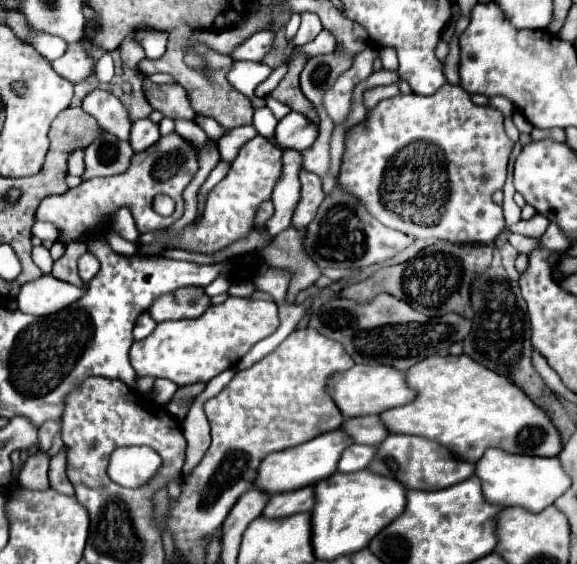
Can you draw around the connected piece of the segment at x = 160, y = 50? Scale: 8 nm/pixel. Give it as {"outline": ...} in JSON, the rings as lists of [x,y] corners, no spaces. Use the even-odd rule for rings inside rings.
{"outline":[[[143,33],[143,37],[139,39],[139,43],[143,43],[145,55],[149,59],[159,59],[166,51],[167,37],[162,37],[162,33]]]}

